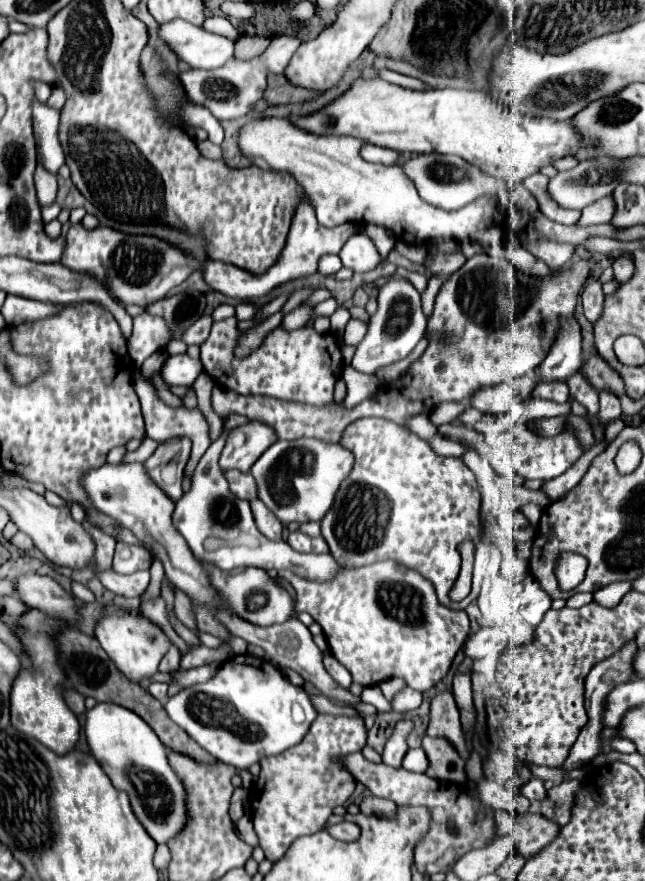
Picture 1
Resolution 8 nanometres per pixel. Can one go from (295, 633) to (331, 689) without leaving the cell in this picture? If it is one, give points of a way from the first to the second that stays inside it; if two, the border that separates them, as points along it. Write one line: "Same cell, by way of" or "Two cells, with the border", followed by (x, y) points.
Same cell, by way of (309, 659)

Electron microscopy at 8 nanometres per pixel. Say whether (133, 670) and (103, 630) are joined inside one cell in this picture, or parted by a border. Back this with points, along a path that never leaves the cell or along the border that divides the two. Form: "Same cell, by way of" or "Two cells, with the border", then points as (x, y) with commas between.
Same cell, by way of (122, 648)

